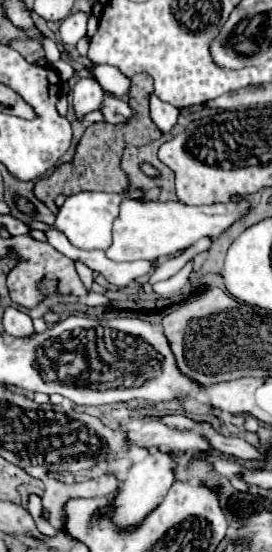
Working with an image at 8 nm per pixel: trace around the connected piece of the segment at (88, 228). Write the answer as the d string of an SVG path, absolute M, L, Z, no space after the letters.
M142 189L129 193L106 194L106 192L78 192L66 198L66 202L60 206L58 216L52 224L54 230L62 232L70 244L74 244L76 248L82 250L94 250L94 248L102 248L106 250L112 242L112 222L118 216L118 204L126 198L142 197L144 191Z

